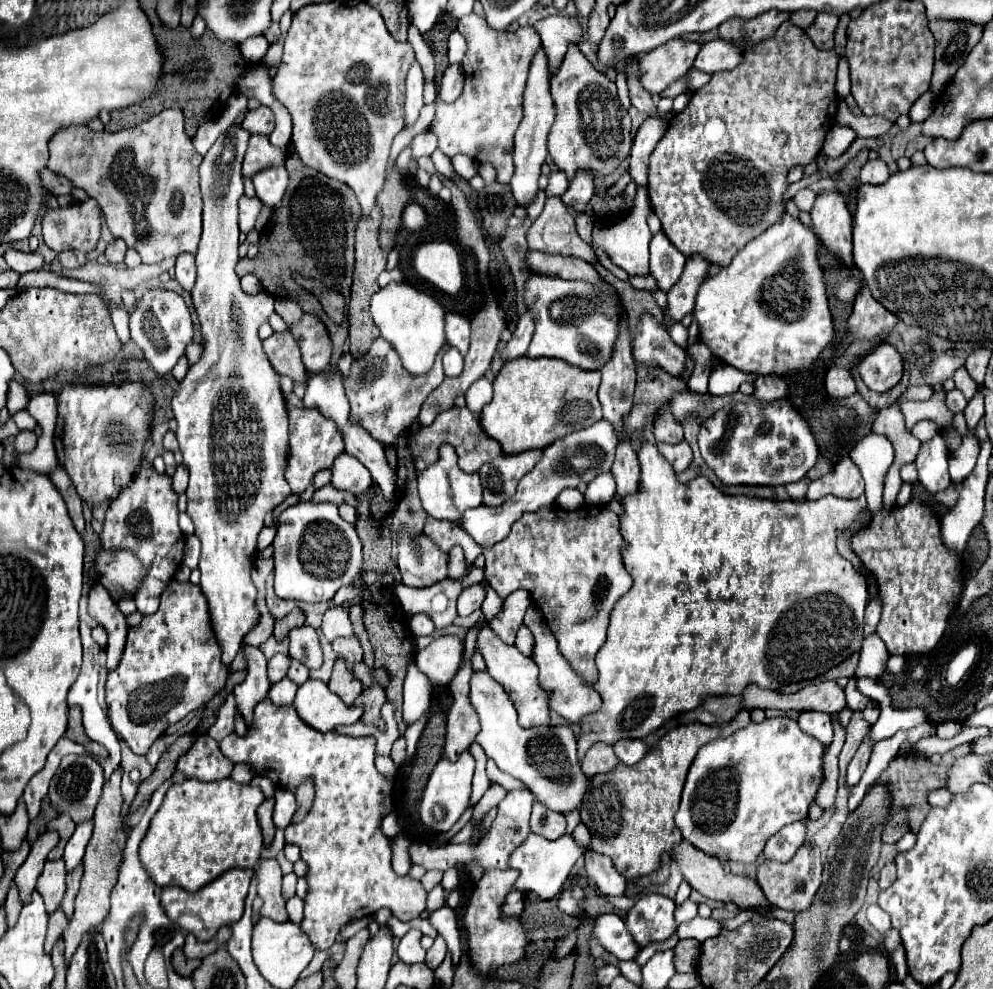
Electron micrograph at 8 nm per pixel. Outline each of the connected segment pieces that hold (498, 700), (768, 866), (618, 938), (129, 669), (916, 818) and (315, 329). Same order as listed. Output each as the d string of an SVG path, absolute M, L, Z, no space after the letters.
M473 671L471 675L469 701L479 717L479 733L475 741L483 747L487 757L491 757L503 773L513 775L523 781L527 789L557 813L569 813L581 805L587 791L587 777L583 775L577 761L577 741L569 727L535 727L523 729L517 723L517 711L507 697L505 689L489 675L489 671Z
M805 843L789 863L767 863L767 861L763 861L757 867L757 883L761 883L761 889L763 889L763 893L771 905L799 913L799 911L807 911L813 905L815 893L821 885L821 873L823 873L821 851L817 847Z
M615 913L597 915L593 921L593 935L599 941L599 945L611 955L615 955L617 959L631 961L639 951L633 939L629 939L623 919Z
M171 581L161 595L161 605L153 615L145 615L137 627L129 627L125 653L107 677L107 715L111 729L131 747L133 753L145 755L155 739L159 739L169 725L181 721L191 711L207 705L211 697L223 689L229 669L221 661L221 647L211 627L209 605L203 589L193 583Z
M959 745L959 747L955 747L955 749L951 749L951 751L947 751L947 753L943 755L941 765L933 765L931 761L921 759L921 757L917 757L917 755L913 755L913 753L907 755L907 757L903 757L903 755L895 757L895 759L889 763L889 767L883 771L883 775L879 777L879 781L877 781L877 783L887 783L889 789L891 789L891 795L893 795L893 811L891 811L891 813L899 811L901 807L909 807L911 831L917 833L919 827L921 827L921 823L925 821L929 809L931 809L931 805L927 803L929 793L931 793L931 791L937 791L937 789L941 789L941 787L945 787L945 785L947 785L947 779L949 779L949 769L951 769L953 761L957 761L959 757L965 757L965 755L969 755L969 753L971 753L971 745Z
M303 313L299 323L289 327L291 335L297 339L297 345L303 355L303 365L307 373L321 373L329 369L331 359L331 339L327 335L325 325L311 325L317 317L311 313Z

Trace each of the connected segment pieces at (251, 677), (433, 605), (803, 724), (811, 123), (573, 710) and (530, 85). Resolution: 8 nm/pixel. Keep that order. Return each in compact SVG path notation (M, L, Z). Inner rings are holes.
M241 645L241 651L245 655L245 663L247 663L247 677L243 683L239 683L235 687L235 699L237 699L237 709L239 713L245 717L247 723L251 723L251 715L253 715L253 707L257 701L267 697L267 691L271 687L269 679L267 679L267 659L265 655L251 645Z
M471 567L469 575L465 575L459 581L445 579L445 581L439 581L439 583L435 583L431 587L423 587L423 589L407 587L401 581L395 581L391 575L385 575L383 579L385 579L385 585L395 587L395 593L403 601L405 613L411 613L411 615L425 613L431 617L431 621L435 623L437 629L445 629L457 617L457 609L455 609L457 595L461 593L463 587L471 587L471 585L477 585L479 581L483 581L485 569Z
M801 711L799 715L799 727L813 735L815 739L819 739L821 743L829 745L831 739L833 739L833 727L831 727L831 719L827 713L821 713L821 711Z
M785 21L785 22L783 22L783 23L782 23L782 24L781 24L781 25L780 25L780 27L779 27L779 28L778 28L778 30L777 30L777 32L776 32L776 33L775 33L775 35L773 35L773 37L771 37L771 38L769 38L769 39L766 39L766 40L765 40L765 43L761 43L761 45L757 45L757 47L753 47L753 49L747 49L747 51L745 51L745 55L743 55L743 61L741 61L741 63L739 63L739 65L737 65L737 67L735 67L735 69L731 69L731 71L721 71L721 73L715 73L715 75L713 75L713 77L711 77L711 81L709 81L709 83L707 83L707 85L703 85L703 87L701 87L701 89L697 89L697 91L695 91L695 93L693 93L693 95L691 95L691 101L689 101L689 105L687 105L687 107L685 107L685 109L683 109L683 111L681 111L681 113L677 113L677 115L675 115L675 117L673 117L673 119L671 119L671 121L669 121L669 127L667 127L667 131L665 131L665 135L663 135L663 139L661 139L661 141L659 141L659 143L657 143L657 147L655 147L655 151L653 151L653 153L651 153L651 165L649 165L649 185L647 185L647 187L649 187L649 197L651 197L651 209L653 209L653 213L655 213L655 215L657 215L657 217L659 217L659 221L661 221L661 225L663 225L663 231L665 231L665 235L667 235L667 239L669 239L669 241L671 241L671 243L673 243L673 245L675 245L675 247L677 247L677 249L679 249L679 251L681 251L681 253L683 253L683 255L691 255L691 253L699 253L699 255L705 255L705 259L709 259L709 261L711 261L711 263L719 263L719 265L723 265L723 267L725 267L725 265L729 265L729 263L731 263L731 259L733 259L733 255L735 255L735 253L737 253L737 251L739 251L739 249L743 249L743 247L745 247L745 243L747 243L747 241L751 241L751 239L753 239L753 237L757 237L757 235L761 235L761 233L763 233L763 231L765 231L765 229L767 229L767 227L769 227L769 225L773 225L773 223L775 223L775 221L777 221L777 219L781 219L781 215L783 215L783 213L785 213L785 203L783 203L783 191L785 191L785 189L787 189L787 181L785 181L785 177L787 177L787 173L789 173L789 171L791 171L791 169L793 169L793 167L799 167L799 165L801 165L801 167L807 167L807 165L809 165L809 163L811 163L811 161L813 161L813 159L815 159L815 157L817 157L817 155L819 155L819 151L821 151L821 147L823 147L823 141L825 141L825 135L827 135L827 133L829 133L829 129L831 129L831 127L833 127L833 123L835 123L835 115L837 115L837 93L835 93L835 75L837 75L837 61L839 61L839 55L837 55L837 53L835 53L835 51L833 51L833 49L829 49L829 51L821 51L821 49L817 49L817 47L815 47L815 45L813 45L813 43L811 43L811 40L810 40L810 39L809 39L809 37L808 37L808 36L807 36L807 34L806 34L806 33L805 33L805 31L803 31L803 30L801 30L801 29L799 29L799 28L798 28L798 27L795 27L795 26L794 26L794 25L793 25L793 26L792 26L792 24L791 24L791 23L789 23L789 21ZM767 45L779 45L779 53L777 53L777 55L779 55L779 57L777 57L777 59L775 59L775 61L773 61L773 59L771 59L771 57L767 57L767 53L765 53L765 51L767 51L767 49L765 49L765 47L767 47ZM789 57L795 57L795 61L797 61L797 63L799 63L799 61L805 61L805 59L807 59L807 61L809 61L809 63L813 63L813 65L821 65L821 79L819 79L819 77L817 77L817 73L813 73L813 75L811 75L811 77L809 77L809 75L805 75L805 73L799 73L799 69L797 69L797 67L795 67L795 65L783 65L783 63L781 63L781 61L779 61L779 59L789 59Z
M535 603L529 605L529 609L525 613L525 625L533 631L533 637L535 637L535 643L537 643L535 653L533 653L533 661L539 665L539 683L549 693L551 709L557 711L569 723L581 723L583 717L599 711L601 709L601 695L593 687L585 685L581 681L581 677L569 667L565 657L559 653L557 641L553 639L551 631L545 627L545 619L541 619L541 611L537 611Z
M539 47L539 51L535 53L533 61L531 61L531 69L529 69L529 79L527 79L527 87L525 87L525 95L523 95L523 119L519 123L519 129L515 133L515 149L513 149L513 159L515 159L515 175L511 179L511 193L517 201L519 207L529 207L535 197L537 197L537 179L541 175L541 165L547 159L547 133L553 125L553 117L555 117L555 109L553 109L553 101L549 95L549 61L545 55L545 49Z

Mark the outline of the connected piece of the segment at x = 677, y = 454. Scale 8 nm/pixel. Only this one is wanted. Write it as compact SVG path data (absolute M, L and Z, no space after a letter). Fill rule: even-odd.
M681 441L679 445L665 445L665 443L659 443L657 449L659 449L659 453L665 457L665 461L673 467L675 473L683 473L683 471L689 467L691 459L693 459L691 447L689 447L685 441Z

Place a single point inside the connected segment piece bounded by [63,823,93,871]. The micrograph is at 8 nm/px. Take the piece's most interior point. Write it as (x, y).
(75, 849)

